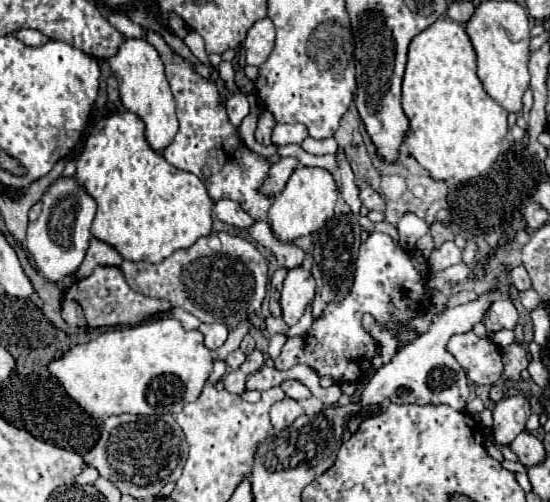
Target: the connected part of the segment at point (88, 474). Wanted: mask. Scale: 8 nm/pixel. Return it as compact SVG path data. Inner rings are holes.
M87 466L82 473L77 476L74 480L74 483L78 485L90 484L93 485L95 481L100 477L97 470L92 467Z

